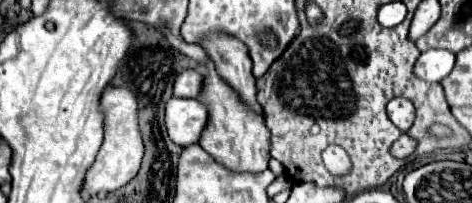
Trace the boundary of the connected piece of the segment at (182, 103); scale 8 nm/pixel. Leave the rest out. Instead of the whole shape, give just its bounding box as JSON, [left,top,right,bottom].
[165,97,209,147]

